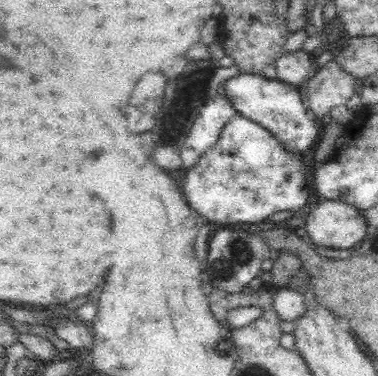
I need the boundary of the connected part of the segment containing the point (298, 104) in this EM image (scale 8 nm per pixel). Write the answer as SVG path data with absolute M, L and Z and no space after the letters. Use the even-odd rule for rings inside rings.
M238 73L227 79L223 87L234 111L272 132L287 151L302 154L318 140L323 124L304 109L296 86L278 78L267 78L262 73Z

